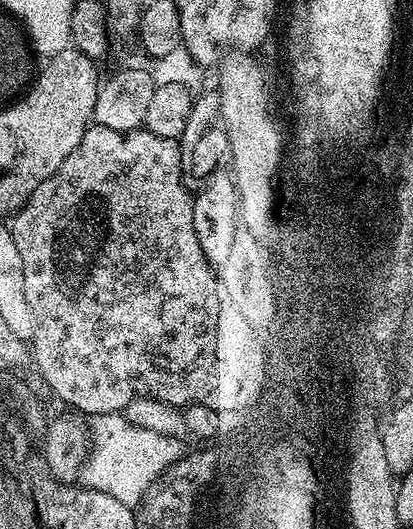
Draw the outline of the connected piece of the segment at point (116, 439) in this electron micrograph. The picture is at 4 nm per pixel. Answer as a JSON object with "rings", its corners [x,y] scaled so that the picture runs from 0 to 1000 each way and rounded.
{"rings":[[[293,781],[274,784],[235,784],[215,800],[215,851],[211,870],[201,875],[186,900],[189,911],[206,921],[223,921],[245,932],[264,932],[264,940],[283,940],[283,947],[310,955],[334,953],[337,941],[356,930],[361,917],[404,883],[414,883],[448,858],[441,828],[419,822],[383,822],[370,811],[341,811]]]}

